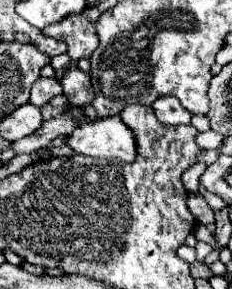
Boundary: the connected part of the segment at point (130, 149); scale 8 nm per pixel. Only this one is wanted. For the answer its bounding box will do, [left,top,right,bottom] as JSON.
[69,117,137,163]

